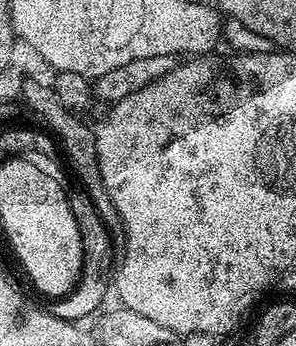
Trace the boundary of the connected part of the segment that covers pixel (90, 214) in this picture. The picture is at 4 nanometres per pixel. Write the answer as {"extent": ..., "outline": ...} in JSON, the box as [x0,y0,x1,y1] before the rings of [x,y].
{"extent":[49,193,113,324],"outline":[[[72,193],[70,195],[70,200],[71,200],[71,211],[73,212],[73,216],[77,220],[77,228],[81,232],[81,248],[83,249],[83,270],[81,273],[79,273],[79,282],[77,283],[77,285],[69,293],[63,295],[62,298],[54,299],[54,301],[50,303],[49,309],[51,313],[56,314],[58,318],[64,318],[65,320],[69,320],[73,324],[79,324],[81,323],[79,321],[81,321],[82,318],[87,318],[90,316],[90,314],[97,313],[99,310],[99,305],[101,305],[102,302],[105,301],[107,298],[107,286],[109,290],[109,283],[112,281],[113,278],[113,262],[111,266],[111,234],[109,231],[107,231],[107,226],[105,223],[103,223],[103,218],[101,215],[99,215],[99,210],[97,207],[95,207],[95,202],[93,199],[90,198],[89,195]]]}

